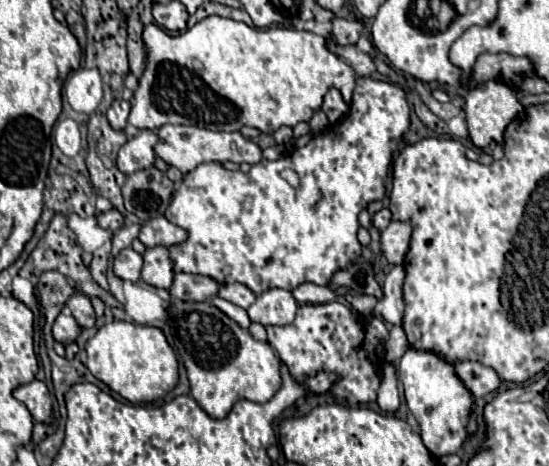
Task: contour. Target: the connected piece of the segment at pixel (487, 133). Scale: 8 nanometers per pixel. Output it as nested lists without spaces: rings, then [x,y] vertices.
[[[486,81],[478,83],[468,95],[466,95],[466,105],[464,105],[465,120],[468,123],[470,139],[476,147],[488,147],[492,141],[502,143],[502,133],[506,125],[522,111],[522,103],[518,101],[516,89],[508,87],[506,83],[498,81]]]

